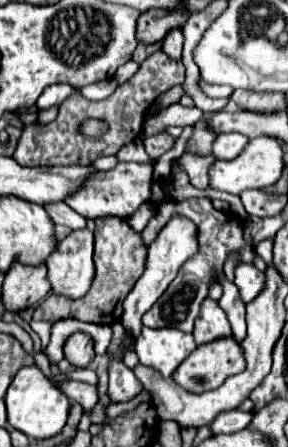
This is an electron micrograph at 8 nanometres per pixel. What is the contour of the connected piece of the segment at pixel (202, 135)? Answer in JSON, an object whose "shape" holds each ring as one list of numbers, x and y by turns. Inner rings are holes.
{"shape":[[199,120,199,122,195,124,193,136,191,136,189,142,187,142,187,152,197,152,197,154,207,156,207,154,211,154,211,144,213,144,213,140,215,140,215,136,207,130,205,120]]}

